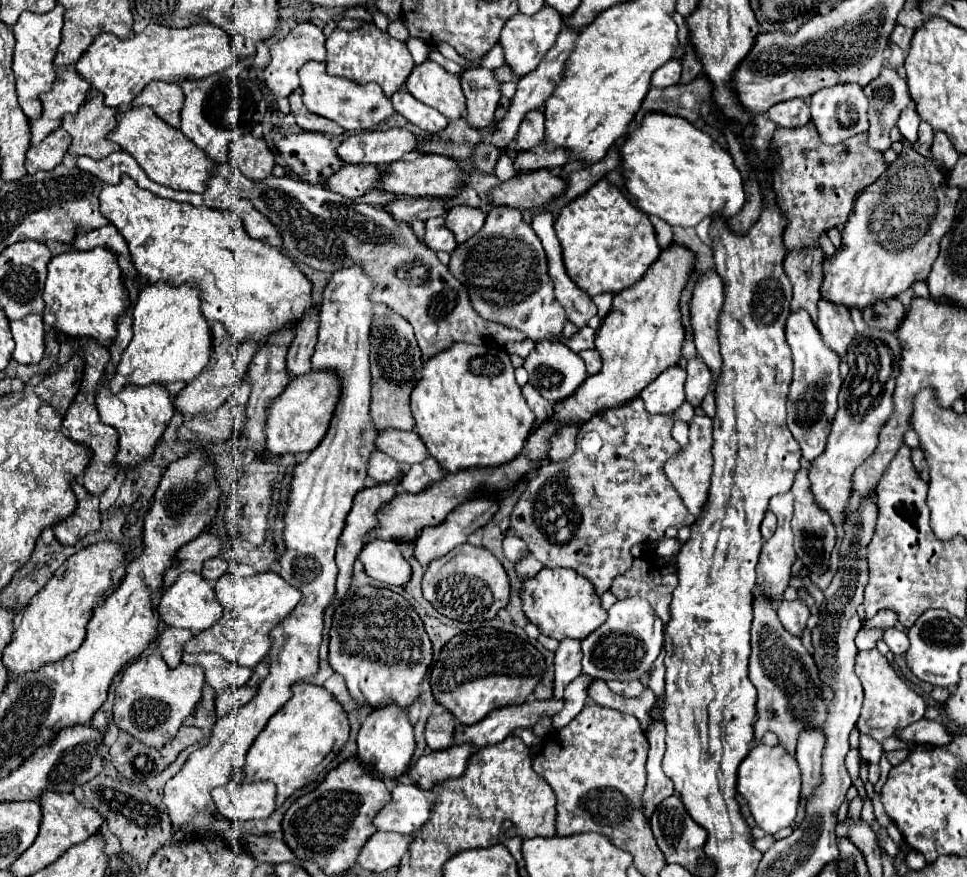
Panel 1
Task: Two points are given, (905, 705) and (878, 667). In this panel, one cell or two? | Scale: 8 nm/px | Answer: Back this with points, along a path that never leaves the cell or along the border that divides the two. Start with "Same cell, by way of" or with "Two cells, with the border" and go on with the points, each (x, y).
Same cell, by way of (883, 692)

